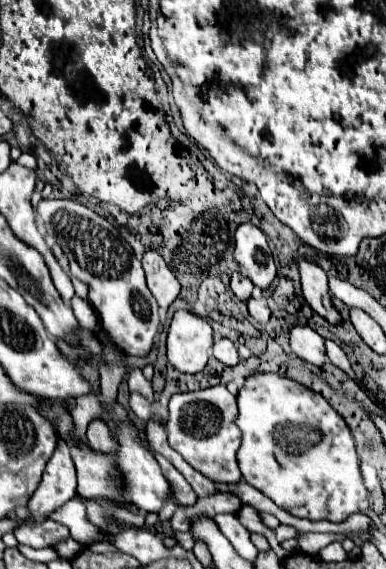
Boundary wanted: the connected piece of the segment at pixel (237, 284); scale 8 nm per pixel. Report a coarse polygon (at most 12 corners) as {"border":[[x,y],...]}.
{"border":[[232,273],[230,287],[240,301],[252,295],[252,281]]}

